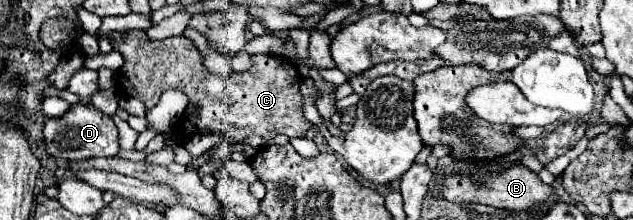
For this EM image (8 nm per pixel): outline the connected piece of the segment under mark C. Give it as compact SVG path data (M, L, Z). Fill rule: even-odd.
M123 31L123 39L115 41L111 37L113 49L121 53L123 67L119 69L119 81L121 81L121 93L127 97L137 97L145 103L145 107L155 107L161 93L167 89L183 91L191 105L199 105L199 113L187 113L181 129L197 127L197 133L229 133L233 131L235 139L245 139L247 135L287 135L287 137L303 137L305 131L311 127L311 123L305 119L301 109L301 93L299 93L299 71L289 59L281 59L275 55L255 55L253 67L245 73L233 73L229 79L211 75L203 67L201 53L187 37L169 37L169 39L157 39L151 41L145 31Z

